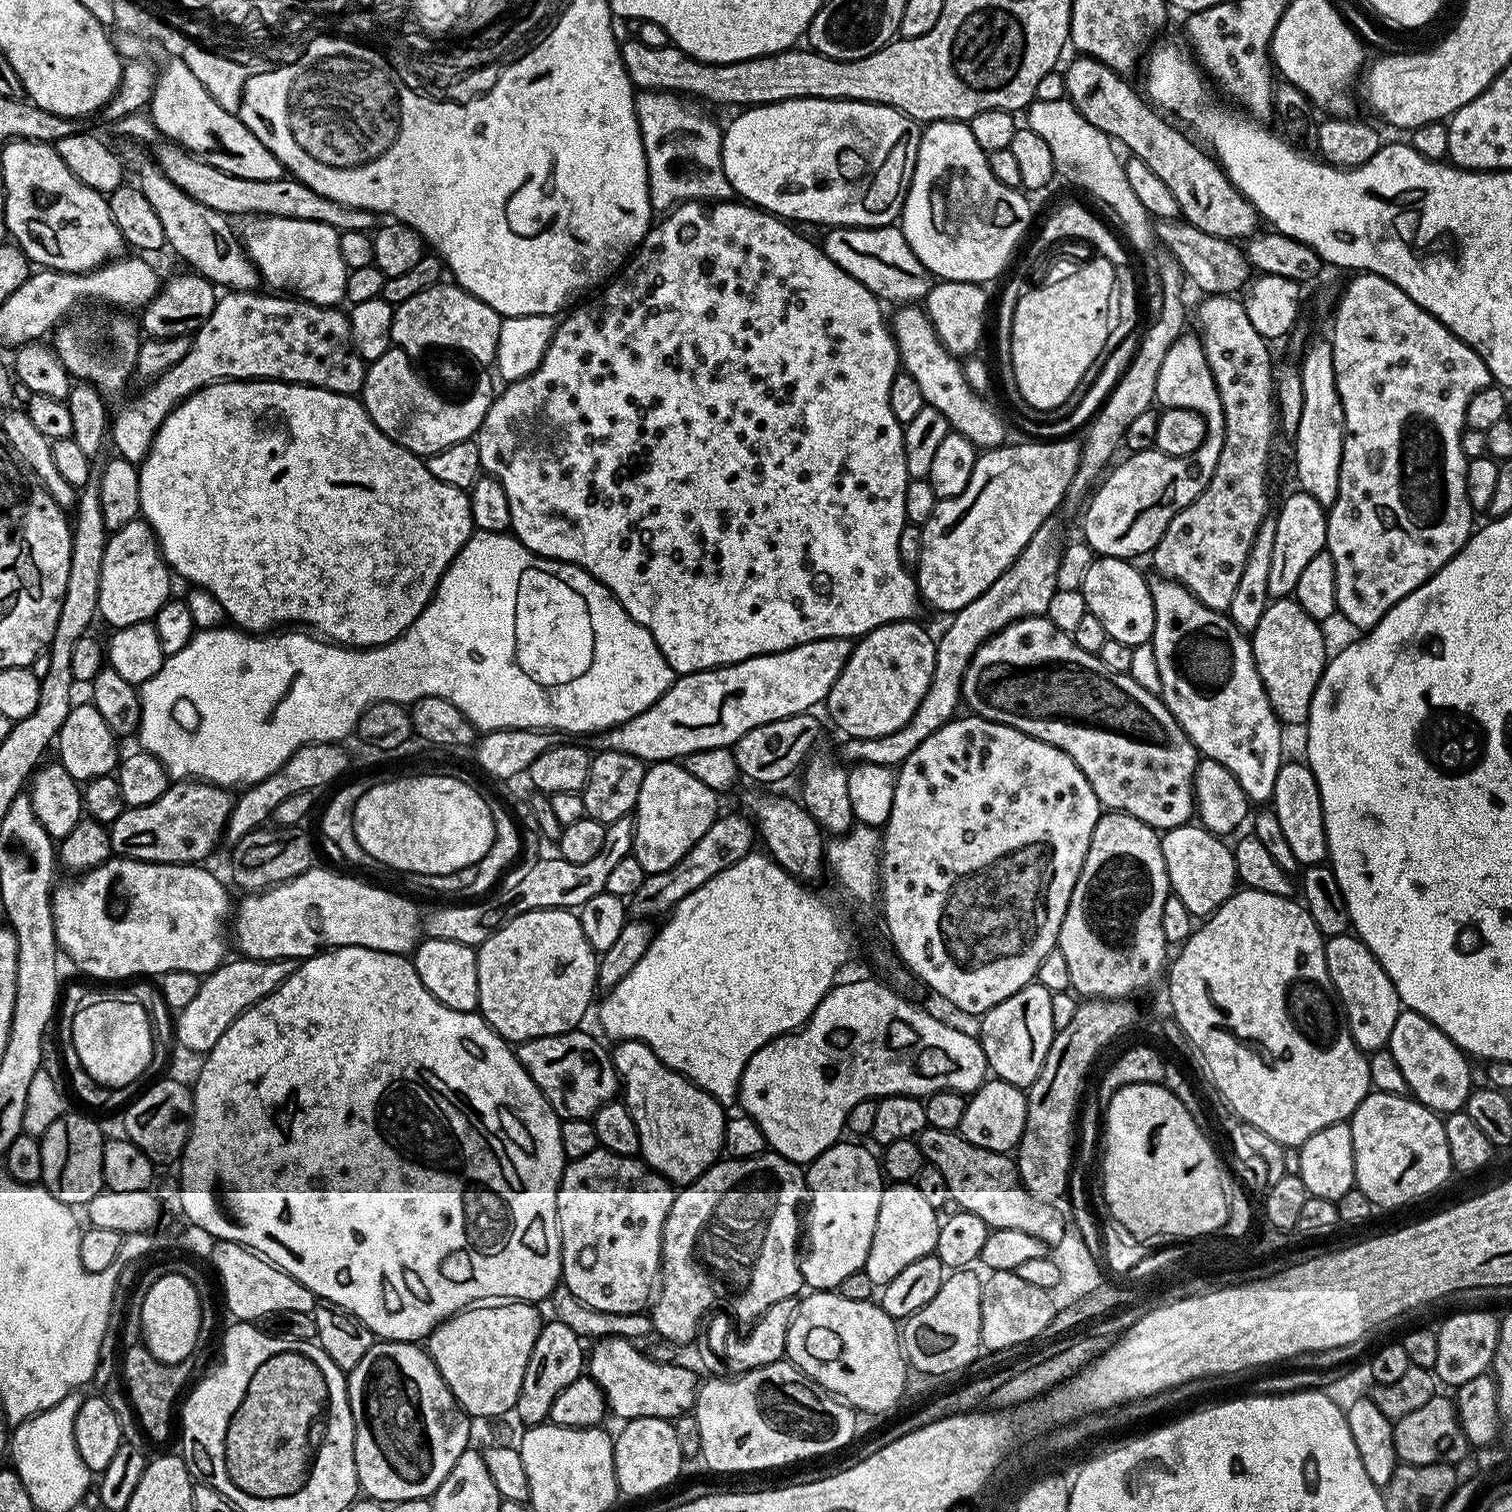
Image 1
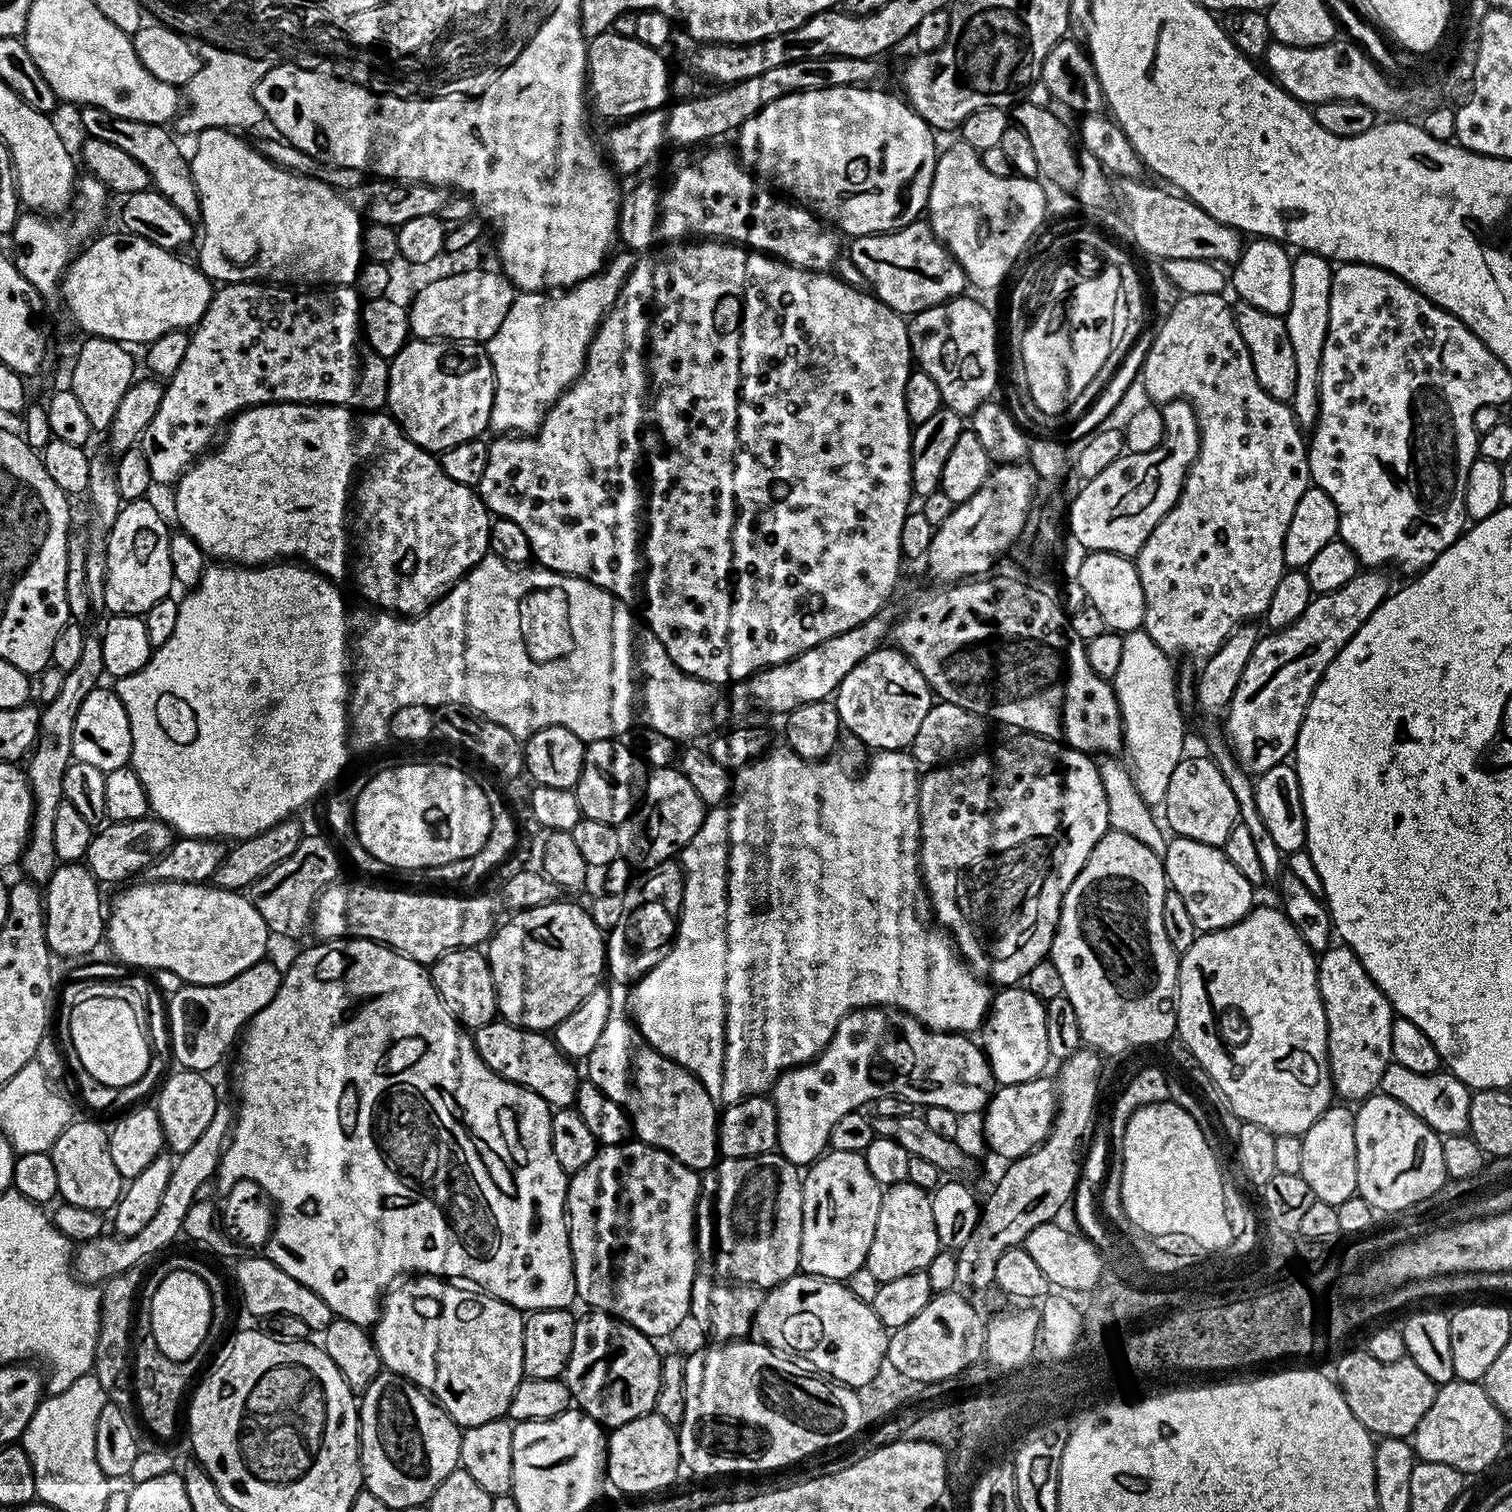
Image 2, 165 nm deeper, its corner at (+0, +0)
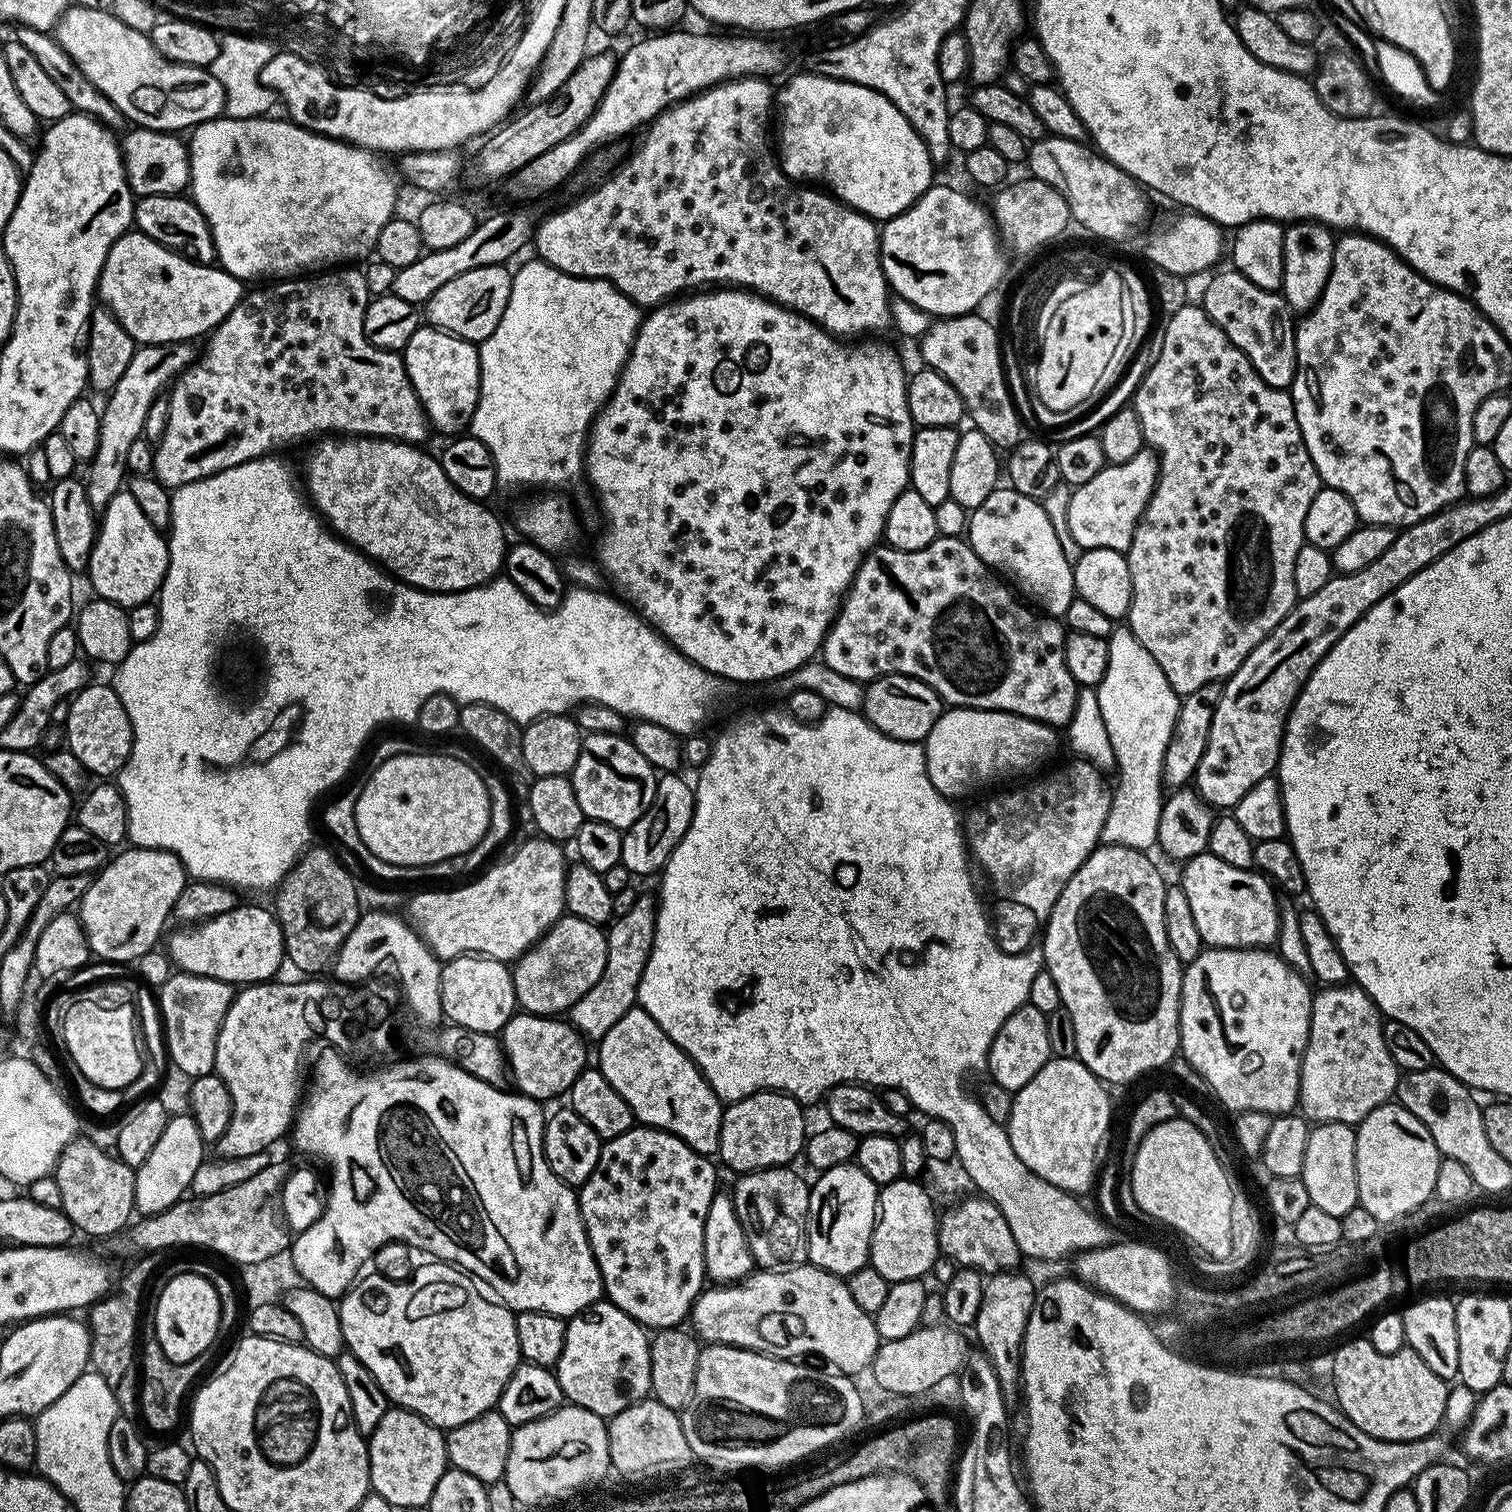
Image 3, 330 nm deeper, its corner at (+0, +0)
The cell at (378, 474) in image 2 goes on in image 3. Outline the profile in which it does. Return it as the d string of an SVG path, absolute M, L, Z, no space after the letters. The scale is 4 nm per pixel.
M332 434L327 438L320 438L315 441L316 445L312 448L312 453L308 456L308 465L304 468L304 480L303 483L306 485L306 495L312 505L313 508L316 509L317 513L322 517L325 525L331 531L335 532L337 536L340 537L341 540L346 541L347 544L352 545L352 547L357 548L358 551L363 552L365 556L369 556L371 560L376 561L377 564L380 565L381 568L384 569L385 572L392 573L393 576L398 580L403 580L406 584L412 584L416 588L421 588L423 592L461 592L462 590L466 590L467 588L476 588L479 584L486 584L489 580L493 579L503 569L504 567L504 553L506 551L506 543L504 544L504 528L500 525L500 520L495 516L494 513L491 512L487 507L489 506L487 503L472 500L466 494L462 494L462 490L458 490L454 486L454 482L450 482L450 478L446 478L446 470L442 470L442 466L440 465L439 459L435 455L432 456L428 452L423 452L425 449L423 447L414 445L414 444L406 444L402 440L381 440L379 436L343 436L340 434Z

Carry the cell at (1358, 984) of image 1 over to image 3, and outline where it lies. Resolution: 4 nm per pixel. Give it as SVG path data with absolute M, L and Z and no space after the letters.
M1334 984L1324 986L1312 997L1310 1030L1304 1057L1300 1063L1300 1098L1298 1108L1309 1121L1329 1124L1342 1122L1360 1125L1378 1106L1389 1103L1395 1097L1396 1084L1401 1078L1401 1069L1396 1067L1390 1050L1386 1050L1384 1020L1376 1003L1360 989L1359 984Z

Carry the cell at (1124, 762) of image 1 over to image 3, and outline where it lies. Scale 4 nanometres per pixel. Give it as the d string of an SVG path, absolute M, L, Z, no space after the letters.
M937 535L936 540L930 542L930 546L926 546L922 550L907 552L897 548L877 546L865 556L864 561L858 566L852 585L844 593L840 608L836 611L836 616L824 636L822 662L826 666L830 666L830 670L835 670L837 674L861 682L871 682L877 680L879 676L909 676L915 680L921 680L934 689L940 696L941 701L948 706L989 708L995 712L1013 712L1043 724L1066 726L1074 714L1078 686L1074 682L1074 678L1070 678L1070 670L1066 670L1066 658L1064 657L1065 635L1065 625L1057 617L1041 614L1029 607L1027 603L1021 602L1017 593L993 569L983 563L982 558L978 558L978 554L974 554L972 545L968 543L967 539L959 536Z

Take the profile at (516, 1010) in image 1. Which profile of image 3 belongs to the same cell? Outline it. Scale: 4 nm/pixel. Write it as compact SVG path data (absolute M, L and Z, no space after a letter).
M574 915L561 916L559 922L539 942L523 952L519 960L511 965L517 1005L523 1011L532 1012L535 1016L556 1018L567 1013L578 1002L578 998L587 994L598 982L598 978L602 978L602 970L606 970L607 953L608 937L601 925L592 924Z

